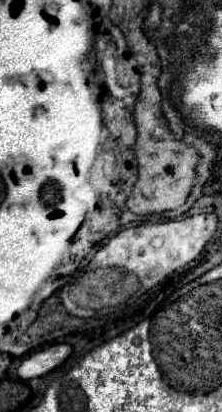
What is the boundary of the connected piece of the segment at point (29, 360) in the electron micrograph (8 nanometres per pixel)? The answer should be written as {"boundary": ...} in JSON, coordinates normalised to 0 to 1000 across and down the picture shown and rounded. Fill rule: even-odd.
{"boundary":[[[239,835],[194,850],[158,850],[95,879],[95,888],[77,893],[77,913],[95,922],[203,913],[257,888],[275,888],[320,864],[320,854],[329,854],[320,835]]]}

